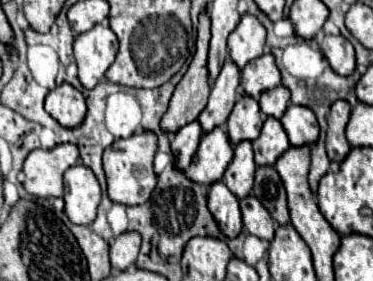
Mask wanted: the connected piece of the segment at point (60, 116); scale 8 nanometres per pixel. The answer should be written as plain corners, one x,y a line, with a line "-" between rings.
62,83
46,97
46,111
66,129
80,127
86,117
86,101
80,91
76,91
72,85

